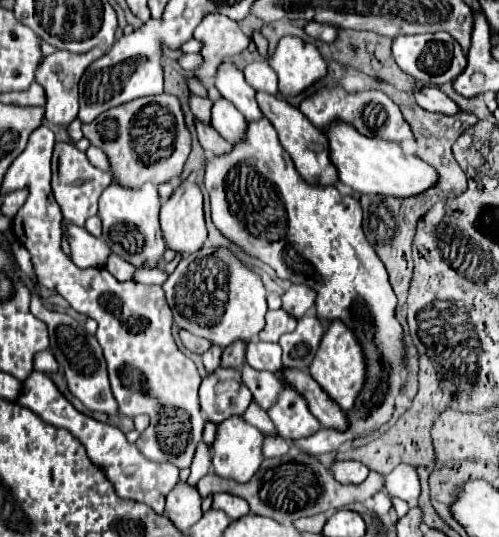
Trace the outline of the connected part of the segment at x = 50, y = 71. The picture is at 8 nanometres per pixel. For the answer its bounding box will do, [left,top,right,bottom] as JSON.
[36,48,104,126]

